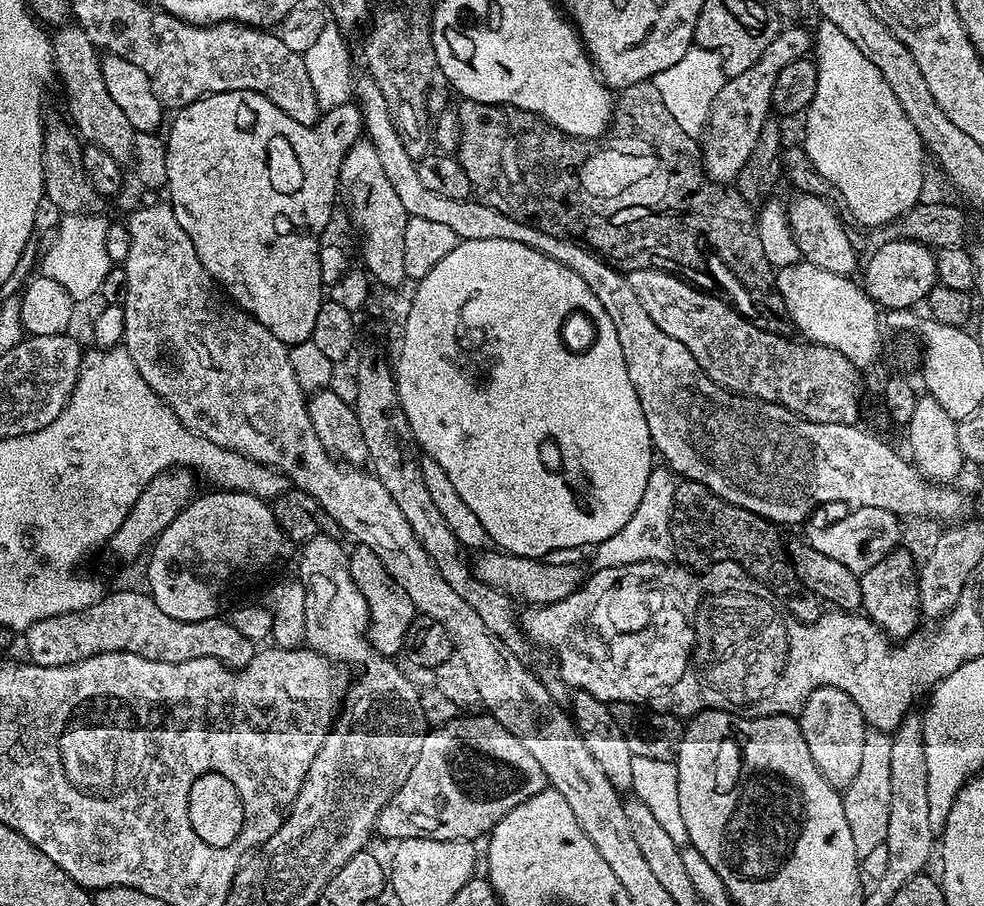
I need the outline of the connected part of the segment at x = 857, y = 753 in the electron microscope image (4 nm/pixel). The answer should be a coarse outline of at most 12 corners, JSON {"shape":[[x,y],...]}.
{"shape":[[834,686],[806,698],[798,719],[810,758],[848,788],[867,736],[854,698]]}

